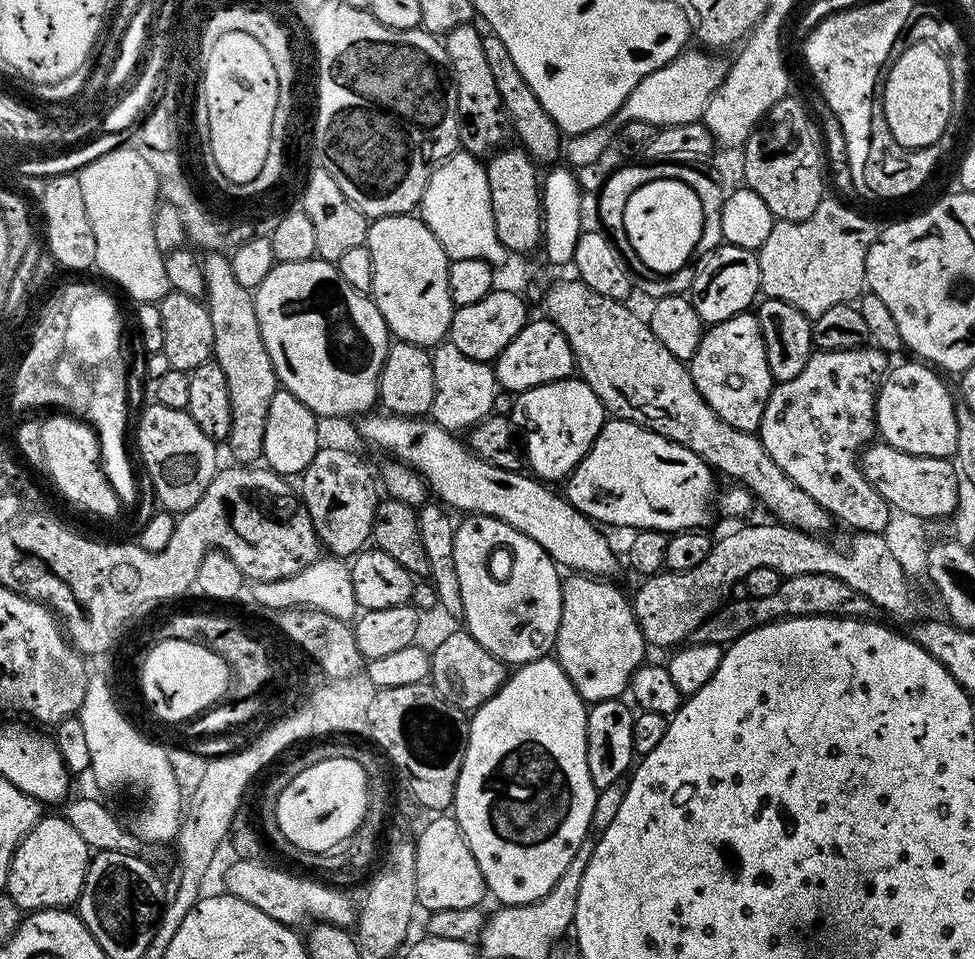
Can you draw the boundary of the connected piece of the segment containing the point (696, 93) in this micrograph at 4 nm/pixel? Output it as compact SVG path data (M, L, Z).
M685 50L666 66L654 70L654 74L646 74L646 78L642 78L642 82L638 82L638 86L634 86L634 90L630 90L622 102L619 119L646 122L653 126L697 123L718 86L722 86L729 66L727 59L723 60L712 53L715 51L700 51L704 52Z

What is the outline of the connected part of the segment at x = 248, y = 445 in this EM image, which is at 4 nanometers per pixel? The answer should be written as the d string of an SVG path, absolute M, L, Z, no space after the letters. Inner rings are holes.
M209 251L202 263L210 326L214 326L212 354L215 364L222 366L222 374L226 374L226 386L230 389L232 421L226 447L236 459L233 461L256 462L264 455L266 414L270 414L270 398L274 398L278 391L274 362L270 362L270 354L266 354L266 342L262 342L262 330L258 330L253 293L242 286L238 278L234 278L231 259L223 251Z

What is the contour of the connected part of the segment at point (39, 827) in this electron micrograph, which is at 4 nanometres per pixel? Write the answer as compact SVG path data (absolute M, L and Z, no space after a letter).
M41 815L39 822L14 850L8 871L7 894L25 913L43 908L68 908L80 899L89 859L88 843L63 815Z

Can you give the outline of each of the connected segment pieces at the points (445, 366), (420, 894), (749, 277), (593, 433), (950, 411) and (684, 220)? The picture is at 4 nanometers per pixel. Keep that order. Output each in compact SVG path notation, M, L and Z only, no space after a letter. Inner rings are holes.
M441 341L432 351L435 398L429 412L433 423L451 432L462 432L491 415L498 393L495 369L485 361L467 358L452 341Z
M440 814L432 818L432 821L421 830L420 837L415 837L414 843L417 860L416 902L421 909L428 908L429 913L434 913L442 910L474 908L481 903L480 899L486 896L482 870L478 870L478 862L466 842L462 830L451 815Z
M724 242L713 248L703 259L704 265L696 268L690 299L705 325L726 322L726 318L734 318L740 312L747 312L757 303L761 295L760 271L758 255L753 249Z
M581 378L539 384L519 393L515 400L510 419L513 425L524 427L524 440L528 443L526 464L532 467L529 468L531 475L541 482L563 481L582 462L602 430L606 419L602 402Z
M924 362L900 364L885 376L876 394L876 424L883 443L915 456L951 457L958 442L953 393L944 385L945 377Z
M655 180L630 194L630 202L624 207L624 235L626 244L636 251L639 263L649 272L676 272L689 263L692 251L697 251L704 225L702 202L698 202L698 194L690 190L680 180Z

